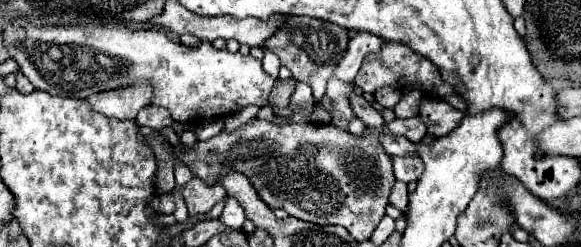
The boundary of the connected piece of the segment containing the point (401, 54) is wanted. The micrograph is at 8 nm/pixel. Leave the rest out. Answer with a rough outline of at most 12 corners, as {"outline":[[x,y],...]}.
{"outline":[[402,42],[370,52],[356,86],[456,96],[440,70]]}

